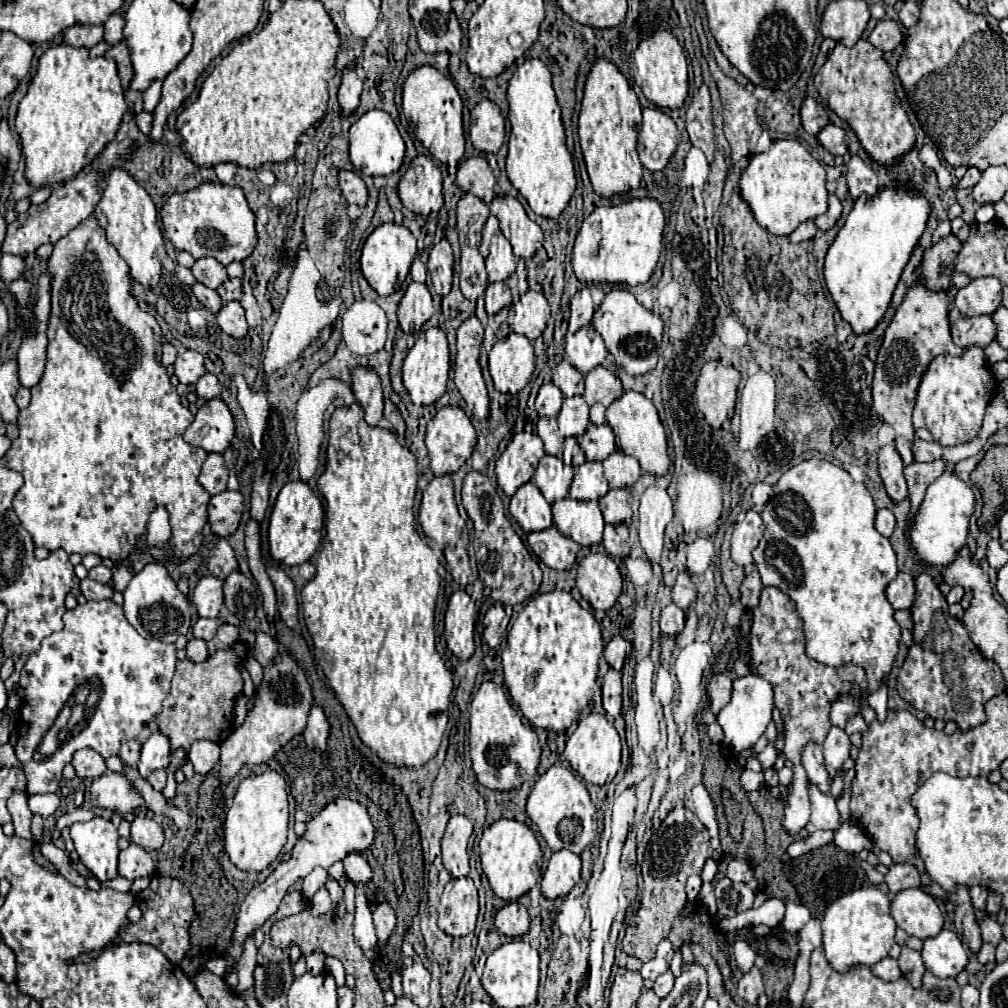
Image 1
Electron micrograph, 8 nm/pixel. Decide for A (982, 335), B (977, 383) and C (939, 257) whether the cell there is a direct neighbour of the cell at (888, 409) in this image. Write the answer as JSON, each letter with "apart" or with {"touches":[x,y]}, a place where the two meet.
{"A":{"touches":[950,331]},"B":{"touches":[921,380]},"C":{"touches":[931,289]}}

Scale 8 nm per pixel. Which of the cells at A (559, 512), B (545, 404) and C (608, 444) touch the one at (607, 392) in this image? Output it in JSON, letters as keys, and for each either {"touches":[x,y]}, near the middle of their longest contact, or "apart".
{"A":"apart","B":"apart","C":{"touches":[596,425]}}

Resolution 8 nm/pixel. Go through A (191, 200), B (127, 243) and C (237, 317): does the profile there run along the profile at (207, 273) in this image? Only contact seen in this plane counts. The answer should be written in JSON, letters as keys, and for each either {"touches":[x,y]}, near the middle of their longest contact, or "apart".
{"A":{"touches":[214,258]},"B":"apart","C":"apart"}

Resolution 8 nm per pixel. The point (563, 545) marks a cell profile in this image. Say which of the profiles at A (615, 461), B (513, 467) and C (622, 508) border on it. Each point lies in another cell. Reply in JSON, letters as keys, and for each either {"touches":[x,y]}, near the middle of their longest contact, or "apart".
{"A":"apart","B":"apart","C":"apart"}

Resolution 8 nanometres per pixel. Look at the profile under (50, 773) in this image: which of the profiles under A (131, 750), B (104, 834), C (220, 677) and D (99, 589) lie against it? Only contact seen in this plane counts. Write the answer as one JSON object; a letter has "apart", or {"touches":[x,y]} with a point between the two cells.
{"A":{"touches":[126,741]},"B":"apart","C":{"touches":[166,697]},"D":{"touches":[100,599]}}

